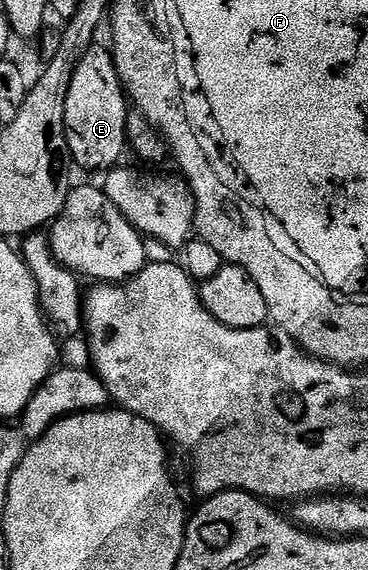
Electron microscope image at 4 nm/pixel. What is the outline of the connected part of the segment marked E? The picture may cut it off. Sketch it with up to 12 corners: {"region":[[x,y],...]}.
{"region":[[102,44],[65,98],[76,167],[107,172],[128,153],[129,95]]}

